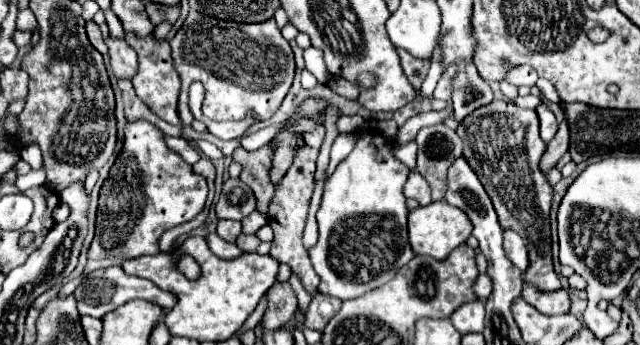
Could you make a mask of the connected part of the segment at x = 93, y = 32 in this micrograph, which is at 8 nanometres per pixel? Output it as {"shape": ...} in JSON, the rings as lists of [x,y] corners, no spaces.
{"shape":[[[88,20],[88,22],[86,22],[86,32],[88,32],[88,38],[90,38],[92,46],[94,46],[100,54],[106,54],[108,48],[106,48],[106,44],[104,44],[104,40],[102,40],[102,34],[100,34],[100,28],[98,28],[98,24],[96,24],[94,20]]]}

